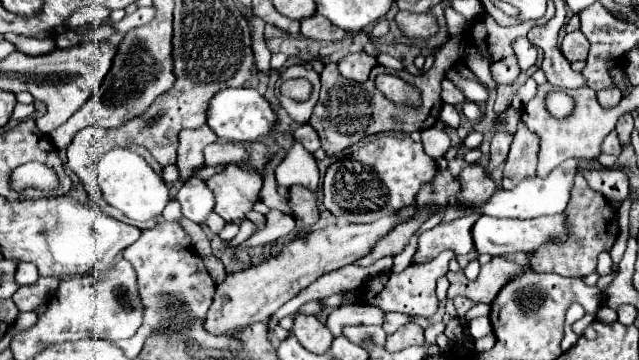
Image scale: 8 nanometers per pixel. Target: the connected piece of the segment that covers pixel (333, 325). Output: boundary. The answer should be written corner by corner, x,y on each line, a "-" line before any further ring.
350,305
350,307
338,307
328,315
328,329
334,337
342,335
344,325
382,325
384,323
384,311
374,305

